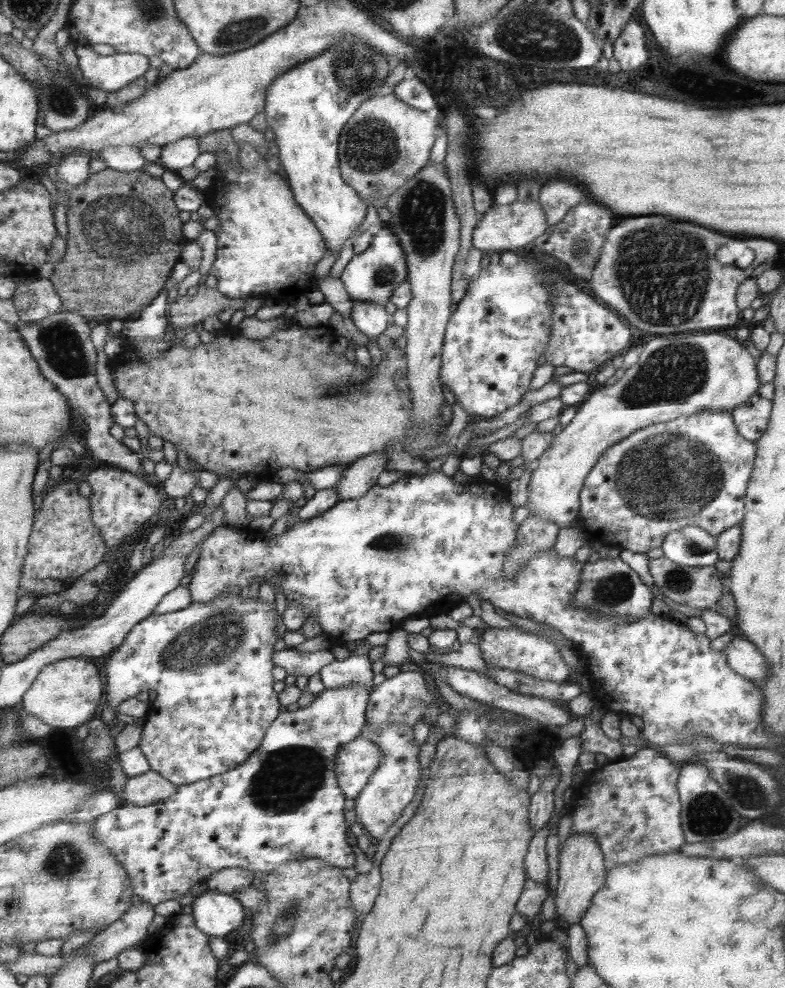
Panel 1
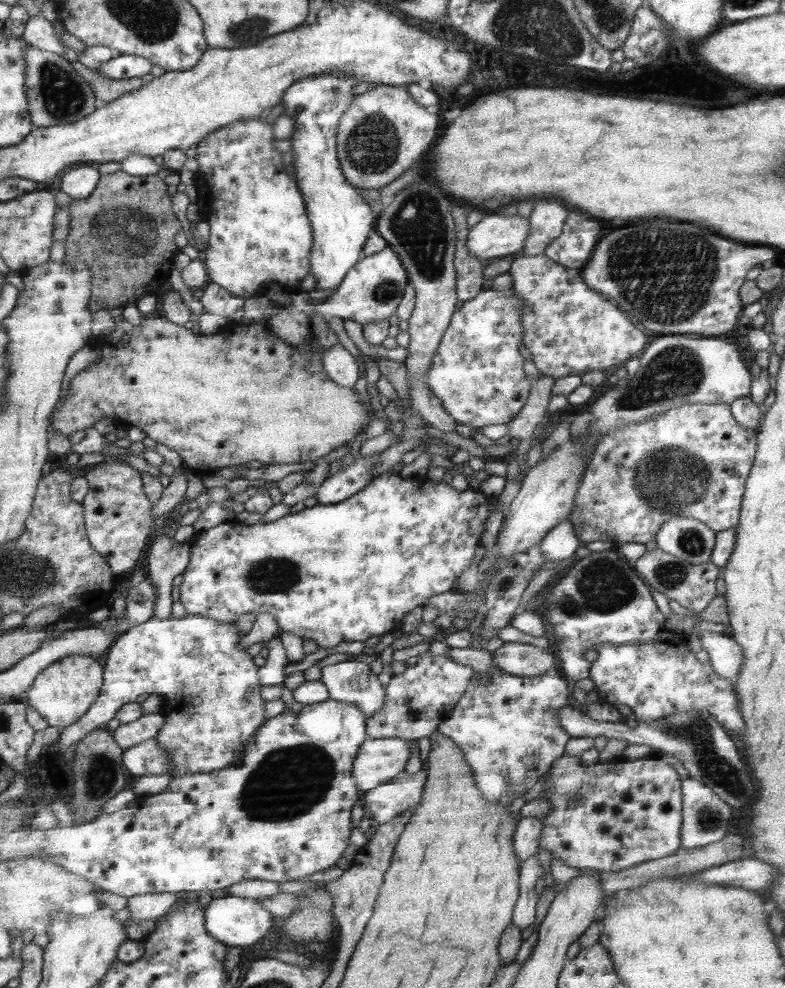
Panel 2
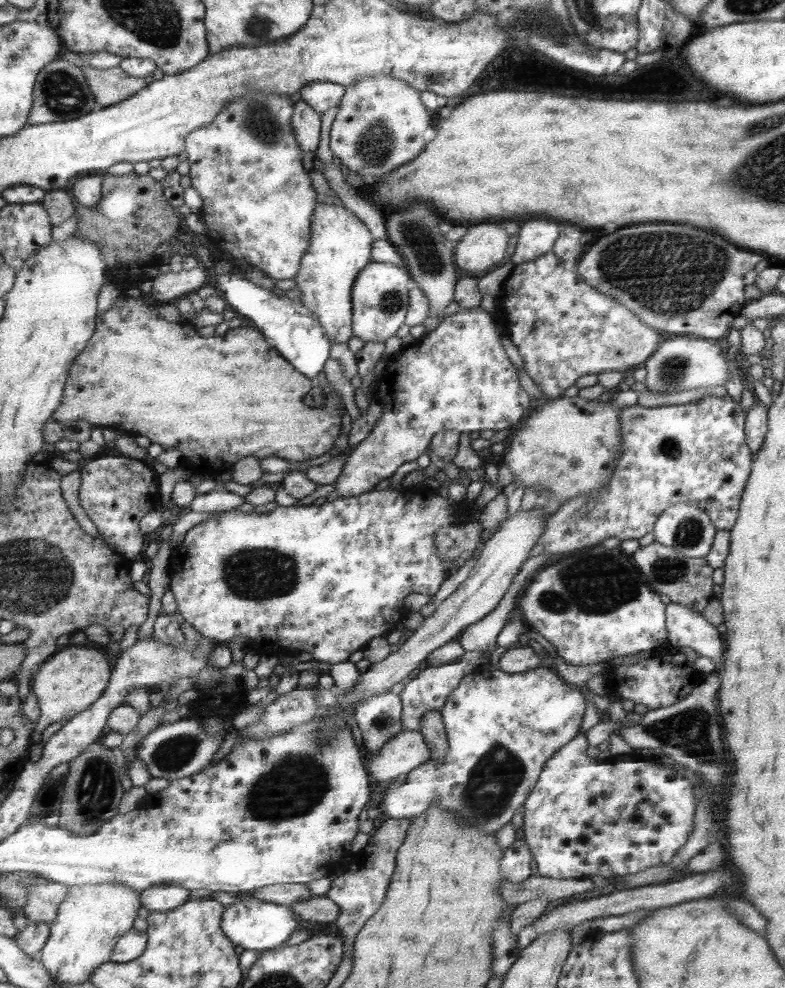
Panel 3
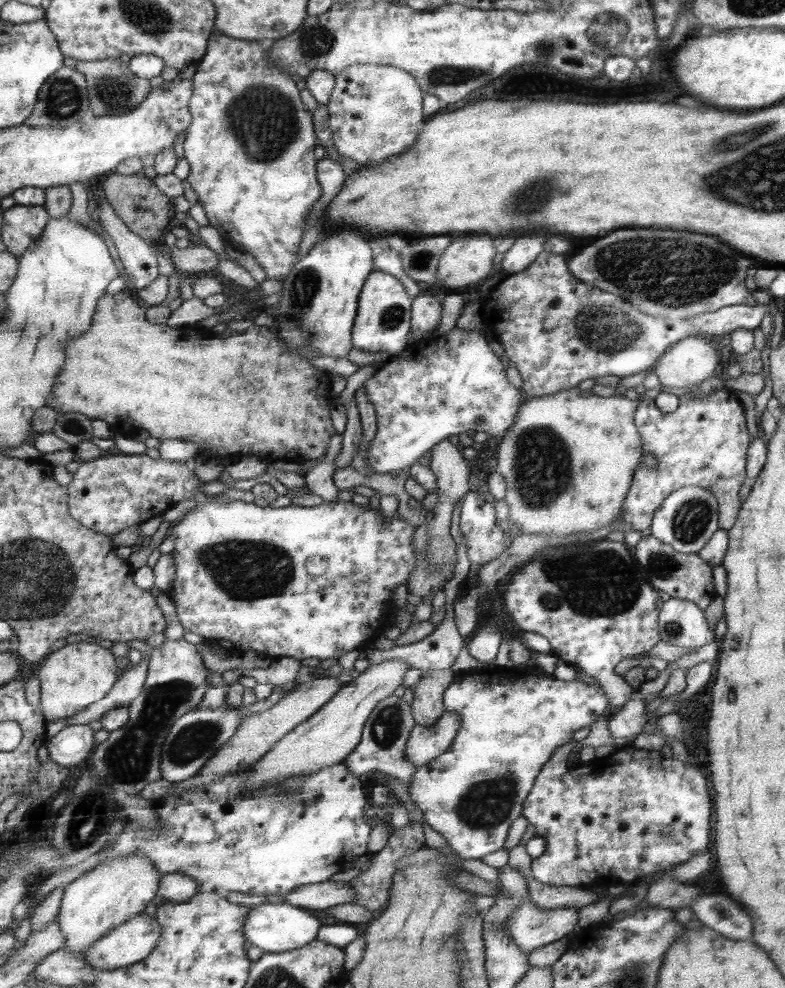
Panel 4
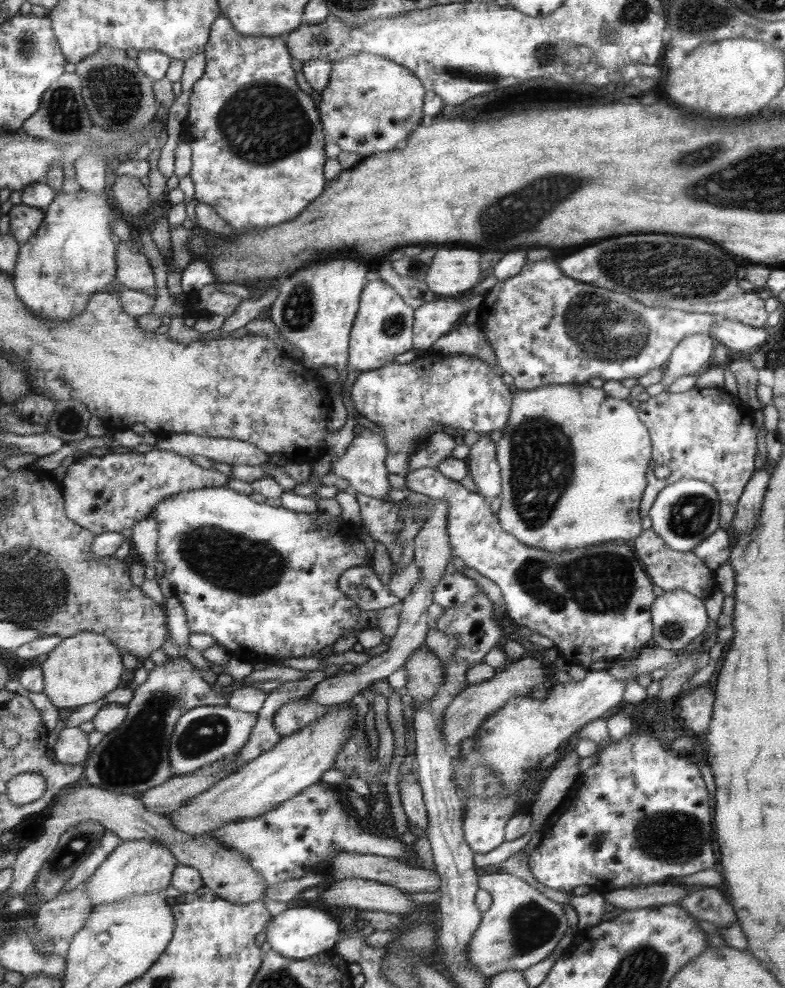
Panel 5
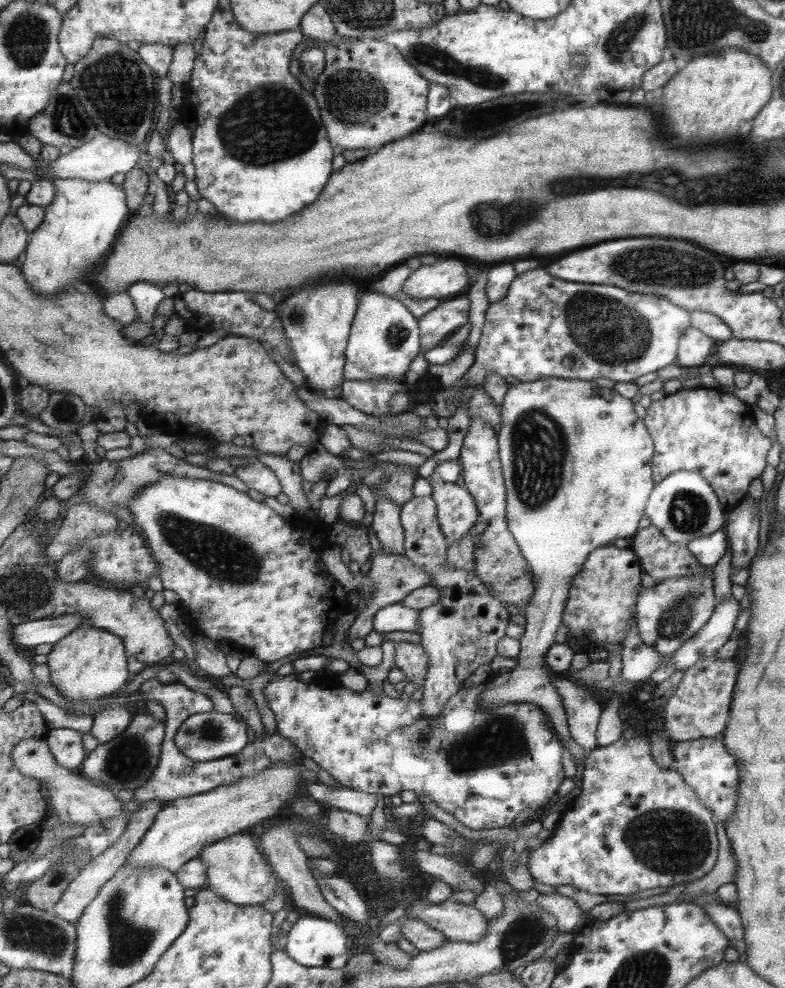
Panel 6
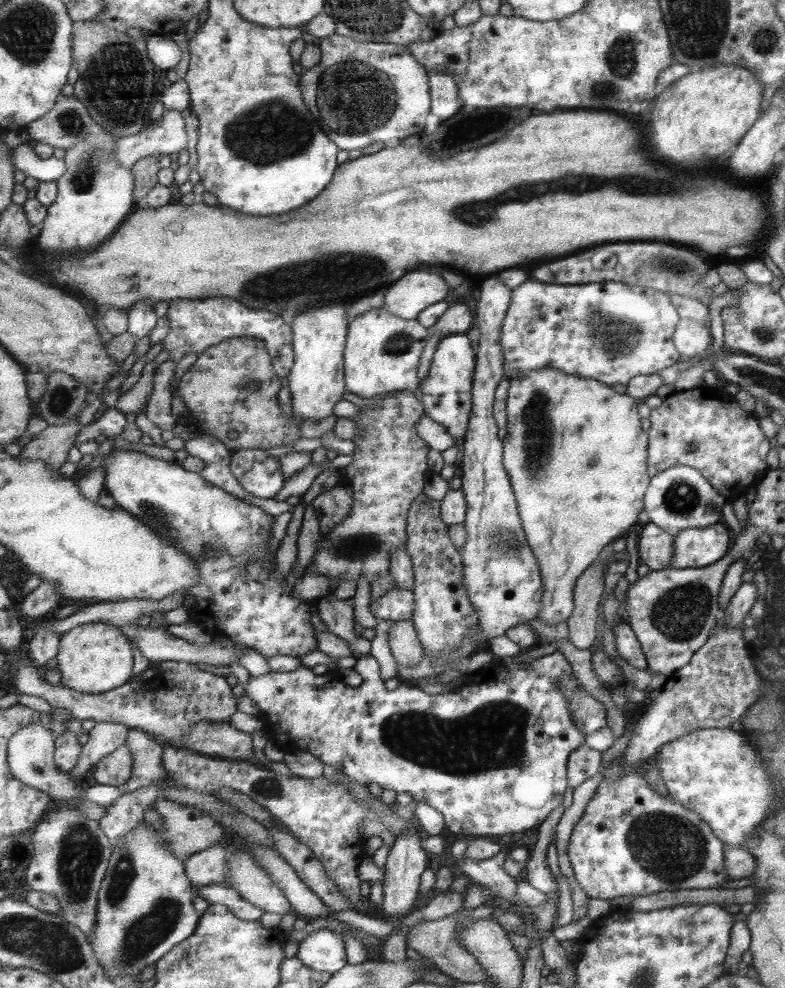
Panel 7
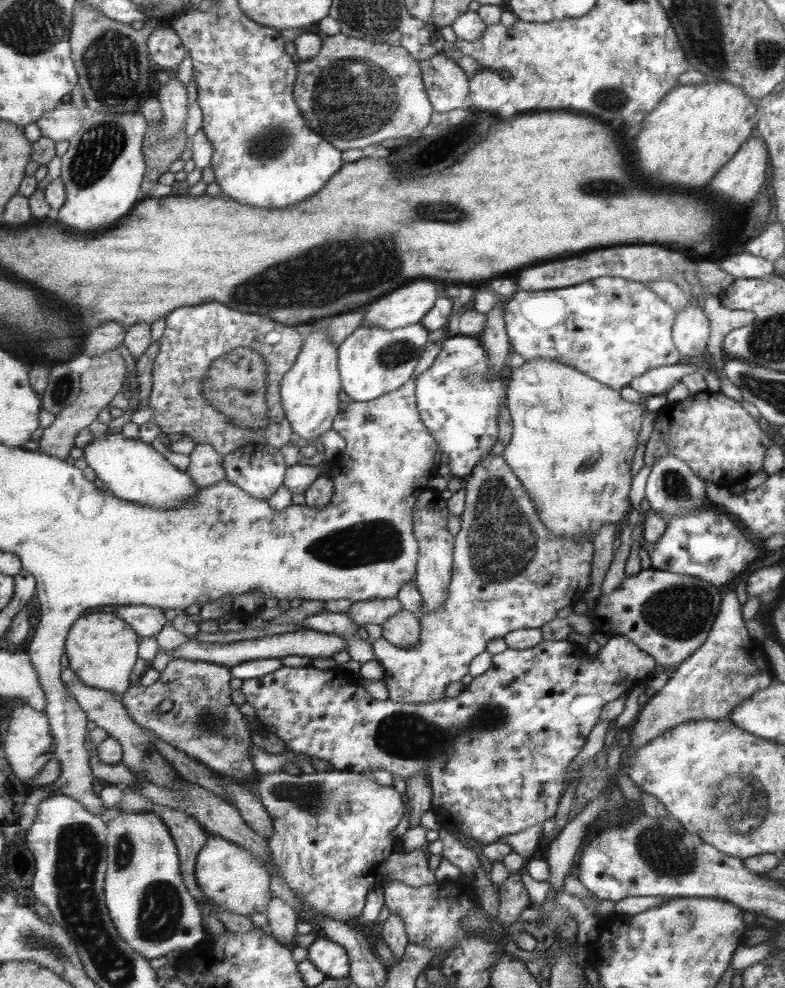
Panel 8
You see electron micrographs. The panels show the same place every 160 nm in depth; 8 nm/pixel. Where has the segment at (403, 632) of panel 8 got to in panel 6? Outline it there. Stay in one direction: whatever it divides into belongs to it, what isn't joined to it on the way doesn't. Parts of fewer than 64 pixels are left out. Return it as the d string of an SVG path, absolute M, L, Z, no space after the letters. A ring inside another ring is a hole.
M399 642L395 644L394 667L399 669L406 682L411 682L422 690L429 669L429 655L418 644Z

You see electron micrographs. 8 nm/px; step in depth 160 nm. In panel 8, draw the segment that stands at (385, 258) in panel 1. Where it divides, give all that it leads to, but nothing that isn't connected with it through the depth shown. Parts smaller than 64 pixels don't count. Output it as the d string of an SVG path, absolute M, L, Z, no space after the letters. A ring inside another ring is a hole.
M420 323L385 330L378 326L359 325L345 340L337 344L339 374L348 401L367 402L401 388L425 350L427 329Z

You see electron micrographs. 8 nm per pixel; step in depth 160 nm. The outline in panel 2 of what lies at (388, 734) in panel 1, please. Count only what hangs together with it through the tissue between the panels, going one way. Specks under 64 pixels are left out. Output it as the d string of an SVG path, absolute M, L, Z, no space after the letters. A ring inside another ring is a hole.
M425 772L399 773L397 777L363 793L362 807L373 827L385 824L400 812L413 807L422 798Z

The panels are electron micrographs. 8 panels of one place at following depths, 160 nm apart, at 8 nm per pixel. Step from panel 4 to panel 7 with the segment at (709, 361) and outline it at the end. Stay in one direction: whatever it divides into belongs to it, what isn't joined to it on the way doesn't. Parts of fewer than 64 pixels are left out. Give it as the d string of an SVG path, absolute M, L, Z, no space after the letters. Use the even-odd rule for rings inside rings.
M681 318L674 330L673 341L681 355L681 360L685 361L701 356L711 344L711 336L709 330L705 328L705 323Z

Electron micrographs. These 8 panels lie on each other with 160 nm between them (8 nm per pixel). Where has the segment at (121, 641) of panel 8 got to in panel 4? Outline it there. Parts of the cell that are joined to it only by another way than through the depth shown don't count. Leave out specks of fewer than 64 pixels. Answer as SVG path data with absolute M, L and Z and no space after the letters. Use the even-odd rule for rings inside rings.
M72 643L51 653L37 673L42 688L41 708L44 711L44 723L83 713L89 706L111 693L121 673L117 658L110 648L103 648L99 644Z

